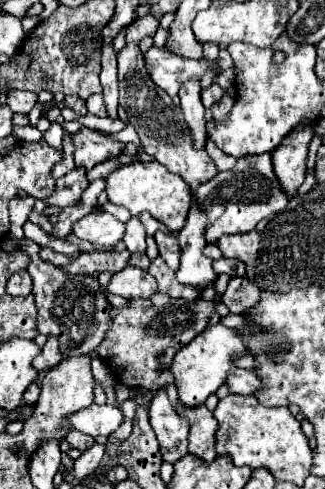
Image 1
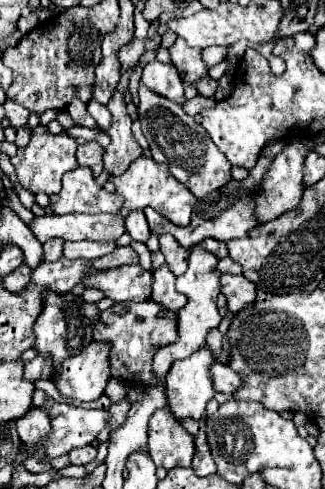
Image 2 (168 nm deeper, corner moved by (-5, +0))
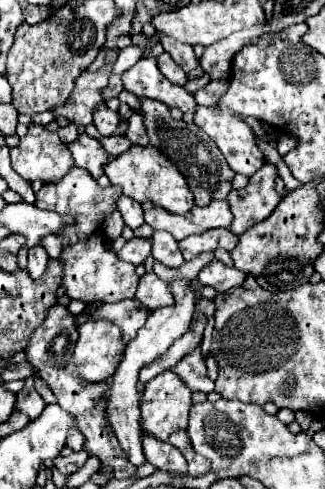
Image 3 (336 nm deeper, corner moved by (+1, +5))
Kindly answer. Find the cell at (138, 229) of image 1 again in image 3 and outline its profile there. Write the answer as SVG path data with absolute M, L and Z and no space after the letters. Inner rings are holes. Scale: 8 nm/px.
M121 196L121 198L117 200L117 210L121 212L125 224L127 224L129 228L133 228L133 230L145 222L145 220L143 220L141 204L135 202L135 200L129 198L129 196Z

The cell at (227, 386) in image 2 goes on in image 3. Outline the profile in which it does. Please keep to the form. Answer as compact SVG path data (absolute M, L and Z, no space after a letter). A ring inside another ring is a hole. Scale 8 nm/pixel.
M191 350L185 358L181 358L181 362L177 362L171 368L191 390L201 390L201 392L211 392L213 390L213 382L207 376L207 368L205 368L205 360L201 356L201 350Z

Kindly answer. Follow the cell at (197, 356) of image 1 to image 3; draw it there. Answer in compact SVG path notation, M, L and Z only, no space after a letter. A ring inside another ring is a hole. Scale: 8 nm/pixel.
M165 370L157 374L149 384L145 384L143 396L141 396L141 428L143 434L153 434L153 438L167 442L167 438L181 430L187 428L187 418L189 418L189 408L191 408L191 390L181 382L177 374L171 370Z

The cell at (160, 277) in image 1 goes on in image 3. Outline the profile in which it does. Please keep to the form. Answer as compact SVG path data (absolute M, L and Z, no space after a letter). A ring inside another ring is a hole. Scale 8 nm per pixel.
M153 272L145 274L141 280L139 280L139 288L137 288L137 294L135 298L149 310L157 310L161 306L171 306L173 304L173 296L167 288L167 284L163 280L159 280Z

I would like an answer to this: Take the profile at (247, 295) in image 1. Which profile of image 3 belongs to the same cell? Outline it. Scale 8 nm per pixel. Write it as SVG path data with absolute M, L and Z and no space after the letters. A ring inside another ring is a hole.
M213 260L209 262L197 276L201 284L213 286L217 292L229 292L235 286L241 286L245 282L245 274L237 268L227 268L223 262Z

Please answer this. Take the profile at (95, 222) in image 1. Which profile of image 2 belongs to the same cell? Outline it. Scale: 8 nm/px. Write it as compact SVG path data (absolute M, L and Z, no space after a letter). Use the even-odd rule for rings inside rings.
M43 215L35 217L31 223L33 235L45 243L51 237L61 237L65 241L117 241L125 233L125 221L117 215Z

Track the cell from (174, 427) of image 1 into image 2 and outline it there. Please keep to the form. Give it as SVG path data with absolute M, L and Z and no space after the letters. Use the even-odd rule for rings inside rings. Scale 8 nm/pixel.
M169 407L155 411L149 419L149 455L157 467L189 467L195 445L193 435L171 415Z

